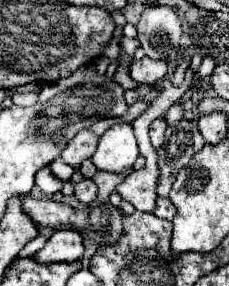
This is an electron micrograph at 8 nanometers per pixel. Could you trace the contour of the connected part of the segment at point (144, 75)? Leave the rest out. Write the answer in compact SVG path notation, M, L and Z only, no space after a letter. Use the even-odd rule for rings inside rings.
M146 56L142 60L130 62L130 76L140 84L156 84L166 76L166 72L168 72L166 62L158 62Z

